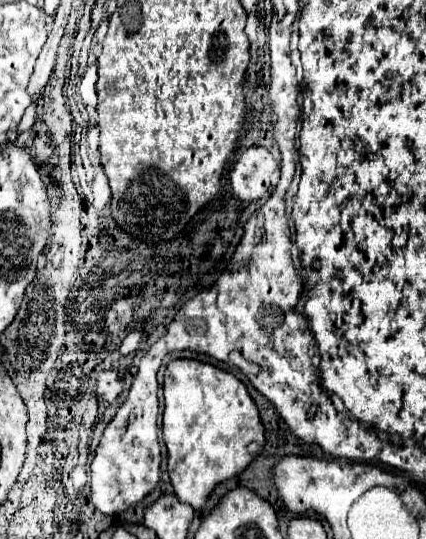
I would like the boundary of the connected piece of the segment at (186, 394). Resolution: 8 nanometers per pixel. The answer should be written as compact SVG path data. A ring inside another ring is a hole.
M174 359L166 369L162 429L174 493L194 509L208 501L216 485L240 475L266 443L260 413L246 385L232 373L196 359Z

